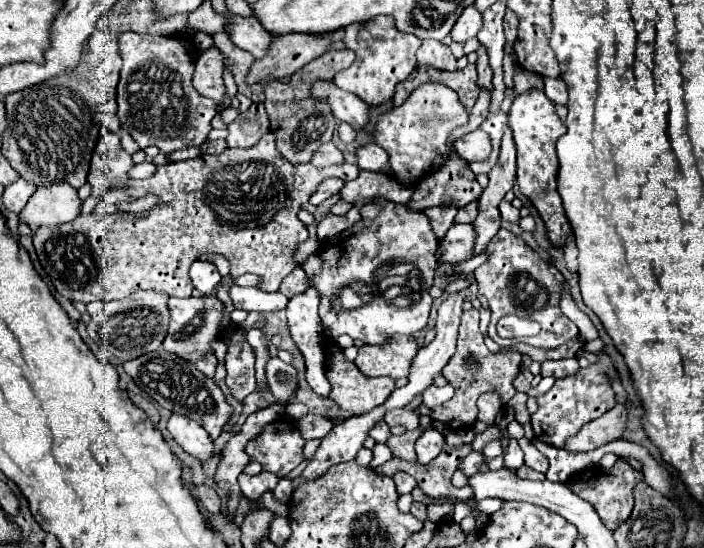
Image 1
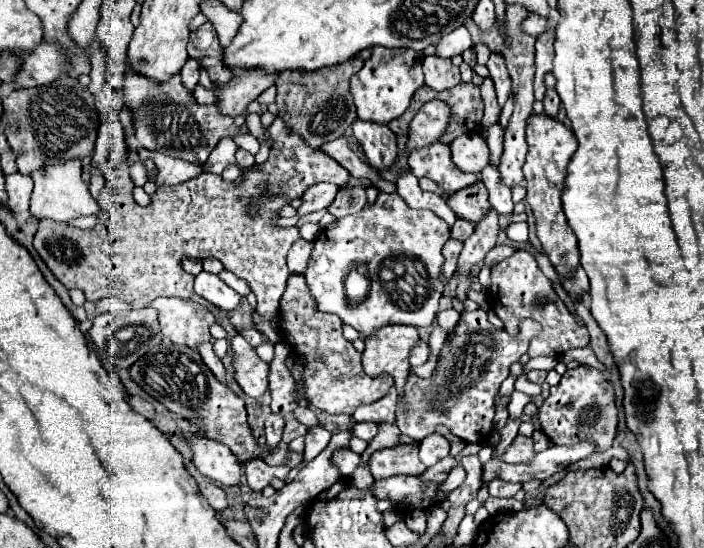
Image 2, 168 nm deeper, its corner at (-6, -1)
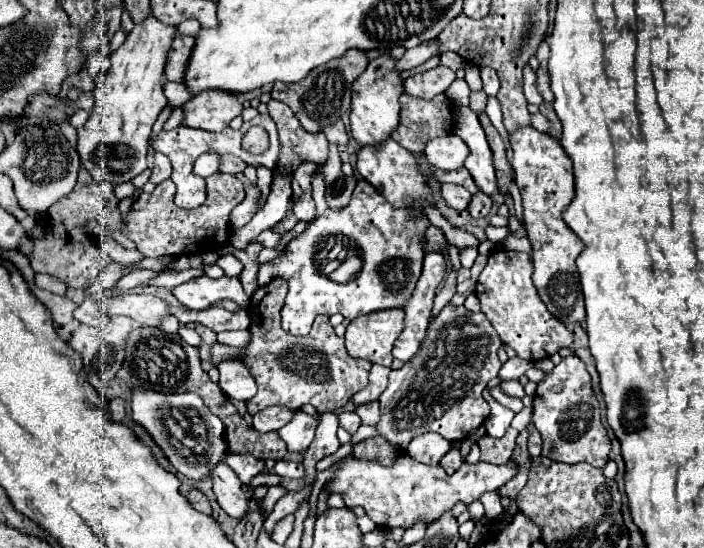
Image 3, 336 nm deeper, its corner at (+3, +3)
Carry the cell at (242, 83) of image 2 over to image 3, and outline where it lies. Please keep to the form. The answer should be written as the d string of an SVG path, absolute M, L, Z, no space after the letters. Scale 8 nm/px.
M206 90L184 102L182 112L182 126L222 132L236 116L240 116L242 104L234 94L222 90Z

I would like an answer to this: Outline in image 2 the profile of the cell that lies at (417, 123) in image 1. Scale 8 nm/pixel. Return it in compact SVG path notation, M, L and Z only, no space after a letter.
M443 100L425 102L409 124L407 146L405 146L407 152L427 148L439 142L439 138L449 126L449 120L451 120L451 106L447 106Z

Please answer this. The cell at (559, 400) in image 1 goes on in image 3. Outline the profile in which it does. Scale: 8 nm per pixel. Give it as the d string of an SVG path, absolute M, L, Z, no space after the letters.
M574 354L562 358L562 362L538 382L532 424L542 436L542 456L554 462L588 462L596 468L604 468L610 460L610 438L600 422L600 404L592 392L590 374L584 362Z

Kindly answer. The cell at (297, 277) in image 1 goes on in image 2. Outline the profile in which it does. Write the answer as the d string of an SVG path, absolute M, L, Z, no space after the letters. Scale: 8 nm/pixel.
M291 274L281 298L281 334L295 348L295 356L305 364L305 396L327 414L353 414L359 406L381 400L393 386L391 376L371 378L361 368L361 354L343 338L343 322L327 312L319 312L303 274Z

